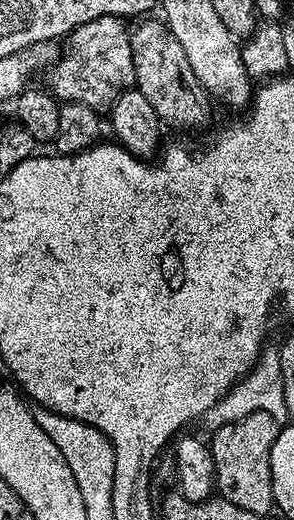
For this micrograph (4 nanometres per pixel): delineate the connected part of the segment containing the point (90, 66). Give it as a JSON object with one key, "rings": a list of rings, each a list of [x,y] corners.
{"rings":[[[97,17],[80,27],[76,27],[65,38],[66,50],[62,58],[50,69],[49,92],[58,98],[59,102],[75,101],[99,111],[109,110],[110,105],[126,89],[135,88],[134,64],[132,63],[132,43],[127,22],[120,17]]]}

